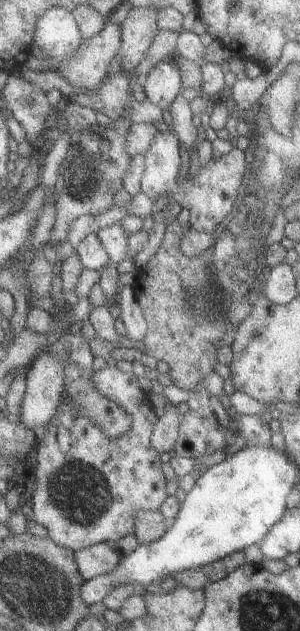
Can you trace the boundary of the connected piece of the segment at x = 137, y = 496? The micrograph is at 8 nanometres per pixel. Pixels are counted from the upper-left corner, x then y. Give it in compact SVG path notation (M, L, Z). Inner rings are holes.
M106 366L104 369L93 371L93 373L91 373L91 385L98 388L99 393L101 393L103 397L111 399L119 409L123 409L123 411L129 415L131 423L129 423L127 431L119 435L119 437L111 437L111 439L109 439L107 435L103 435L103 431L101 431L95 423L91 423L91 419L85 419L83 415L79 415L79 411L77 411L75 407L71 407L69 399L62 398L59 407L57 407L57 411L55 411L55 415L53 415L49 420L49 423L45 425L45 431L40 435L40 438L37 440L37 444L35 444L34 447L36 463L35 469L33 469L33 479L35 479L35 487L33 487L33 493L31 493L31 498L29 499L31 513L34 513L34 518L32 518L32 520L46 529L47 537L51 539L55 545L59 545L59 547L63 547L63 549L69 549L69 551L72 552L77 551L78 549L83 549L94 543L117 540L120 537L132 533L134 513L137 513L139 510L157 510L159 505L161 505L161 502L168 496L165 487L166 480L163 478L163 473L161 472L159 454L149 443L153 424L157 421L158 417L155 416L155 413L153 413L150 406L148 393L139 388L133 372L123 372L119 370L118 366Z

